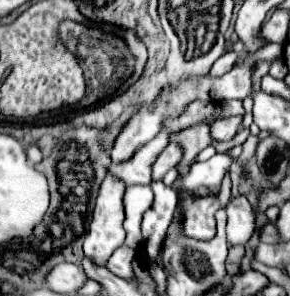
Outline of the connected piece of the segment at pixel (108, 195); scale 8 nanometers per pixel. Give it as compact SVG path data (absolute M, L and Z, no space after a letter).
M107 171L97 203L93 209L93 217L89 223L89 231L83 239L83 251L87 257L91 257L97 265L105 265L111 257L111 251L115 251L125 241L125 209L123 209L123 193L125 183Z

